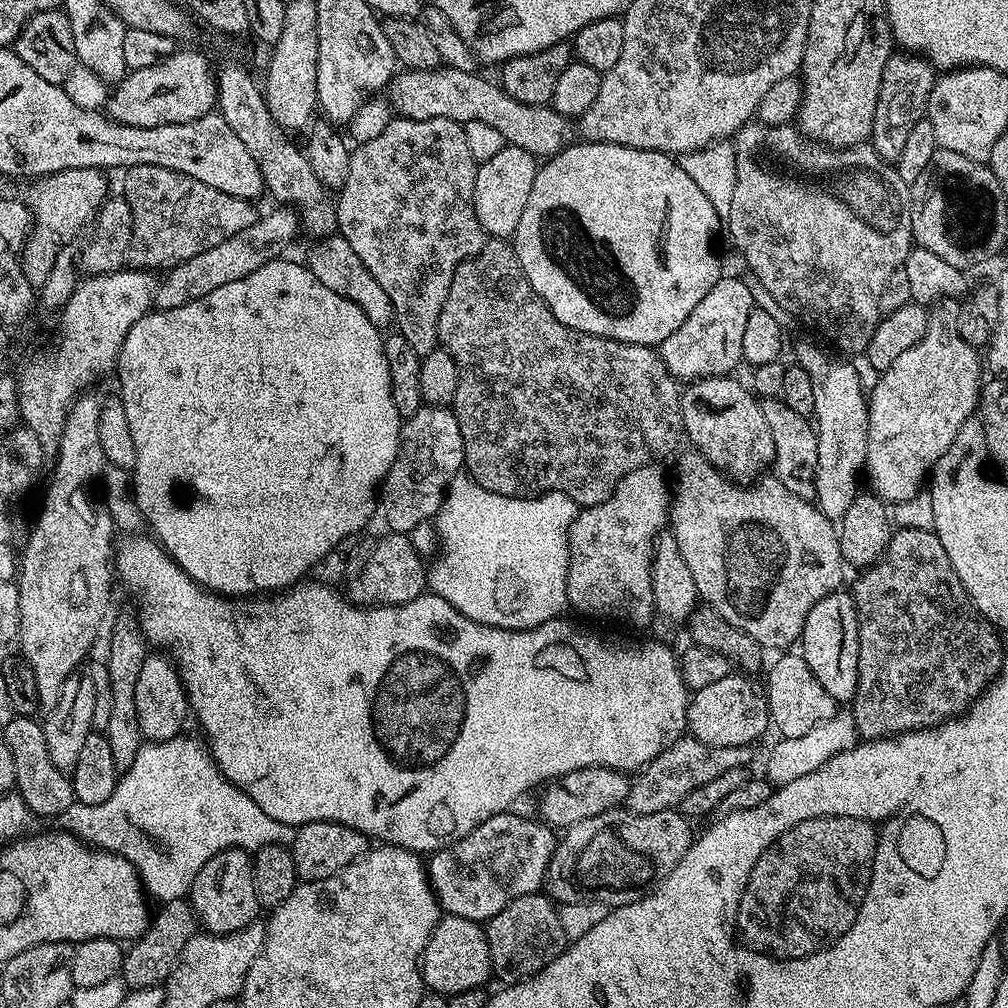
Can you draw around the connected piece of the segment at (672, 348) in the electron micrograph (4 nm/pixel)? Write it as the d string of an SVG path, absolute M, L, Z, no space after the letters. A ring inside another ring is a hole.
M721 275L719 282L690 310L690 318L658 346L666 370L677 381L691 382L706 376L726 376L735 373L736 363L742 360L742 334L746 331L746 318L754 305L750 290L739 275Z

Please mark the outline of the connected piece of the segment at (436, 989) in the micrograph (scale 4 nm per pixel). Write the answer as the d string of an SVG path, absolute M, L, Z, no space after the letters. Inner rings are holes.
M441 915L426 942L424 955L420 958L420 974L429 993L445 998L462 990L484 988L487 980L493 979L487 931L470 918Z

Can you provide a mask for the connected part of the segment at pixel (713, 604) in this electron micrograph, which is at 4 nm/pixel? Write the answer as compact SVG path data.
M688 450L688 453L676 464L676 480L674 476L674 487L670 492L670 532L678 542L678 550L682 554L682 558L686 558L686 566L690 566L690 574L694 574L694 584L700 595L700 600L707 607L722 614L722 618L726 618L726 622L730 622L730 626L734 626L750 638L754 638L754 642L764 650L768 650L768 648L791 649L788 647L795 640L797 643L804 635L804 623L810 610L822 598L826 598L831 592L837 591L841 587L840 579L843 578L844 571L846 571L837 525L826 519L815 503L794 495L787 483L776 474L764 474L751 482L733 482L695 450Z

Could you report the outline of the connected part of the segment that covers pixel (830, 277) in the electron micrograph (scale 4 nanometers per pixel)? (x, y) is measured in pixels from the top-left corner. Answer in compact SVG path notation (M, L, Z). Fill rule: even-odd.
M749 122L738 129L731 143L736 151L736 181L734 199L730 201L730 218L726 221L726 232L728 228L728 236L732 239L733 246L744 255L744 260L748 263L747 271L756 275L758 282L770 294L770 298L774 298L774 302L778 302L778 306L782 306L789 317L797 316L802 323L817 328L829 340L827 341L829 345L837 344L841 348L839 349L841 353L867 353L868 343L882 315L880 310L882 290L890 274L904 267L904 259L910 255L914 247L910 222L911 187L901 178L898 170L889 161L882 159L868 142L856 144L852 148L829 148L827 144L818 144L808 139L799 127L792 124L770 126Z

